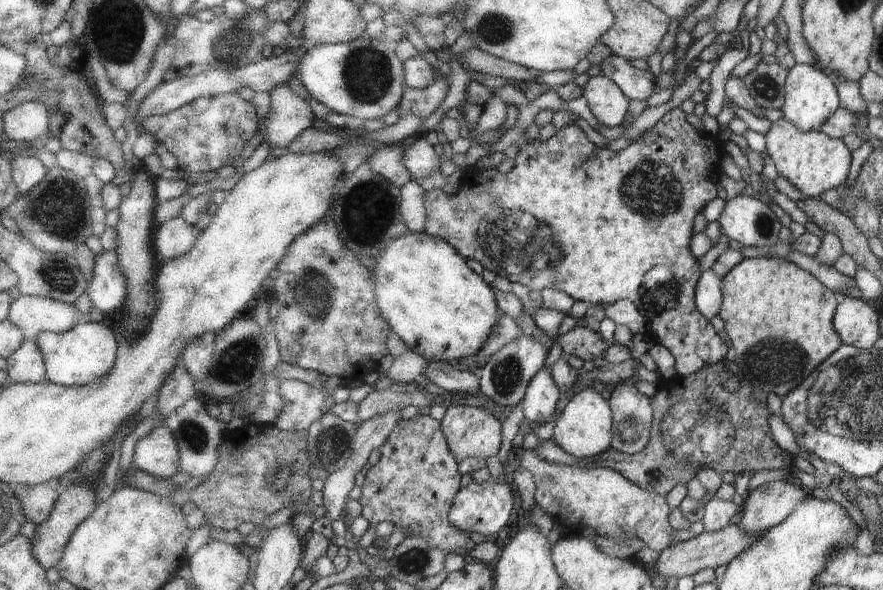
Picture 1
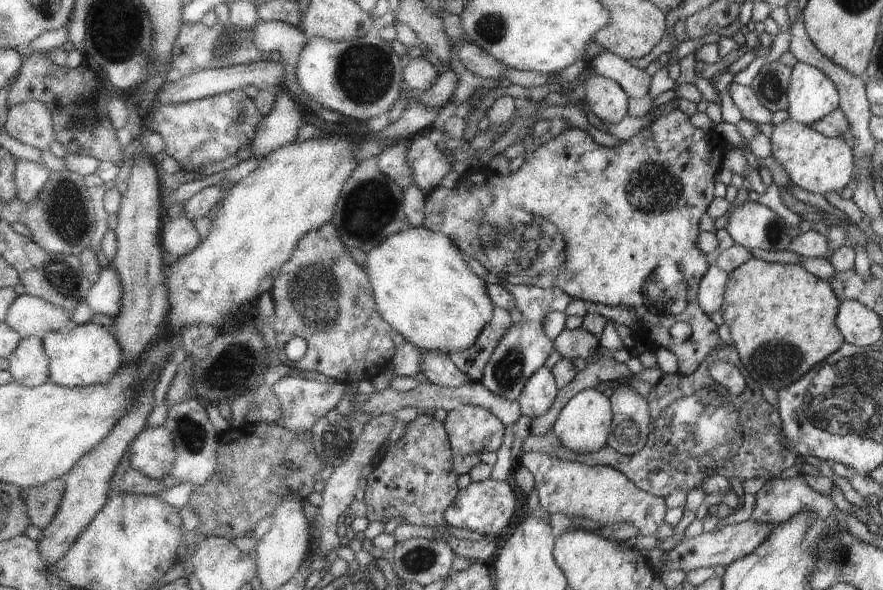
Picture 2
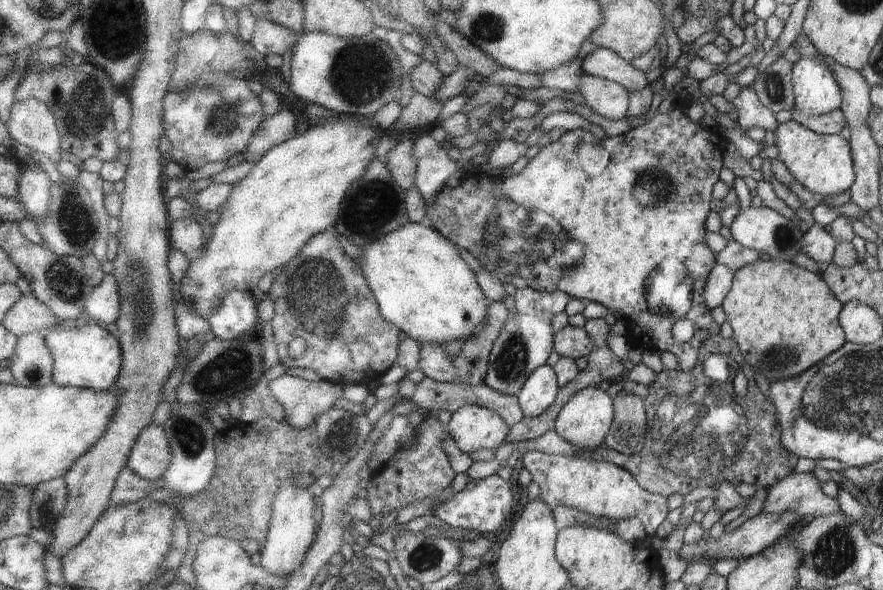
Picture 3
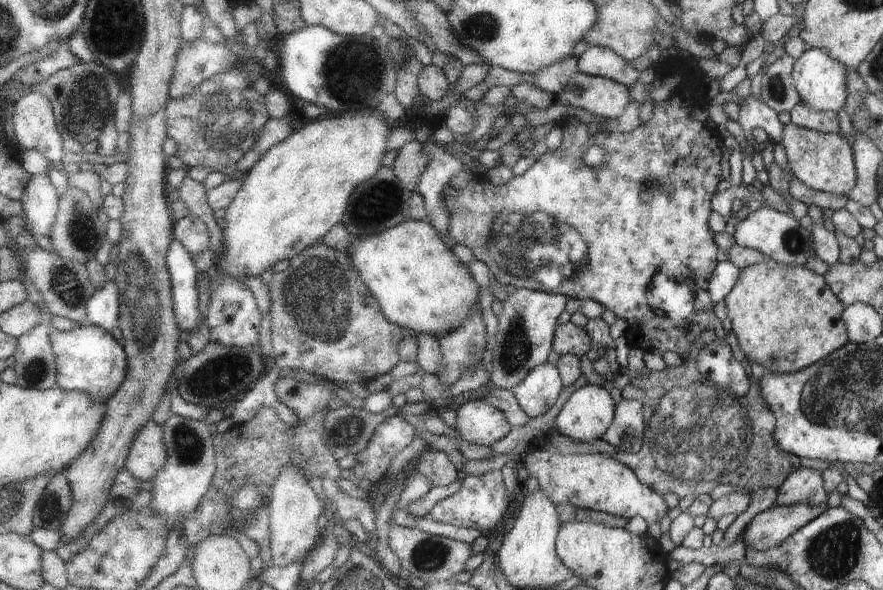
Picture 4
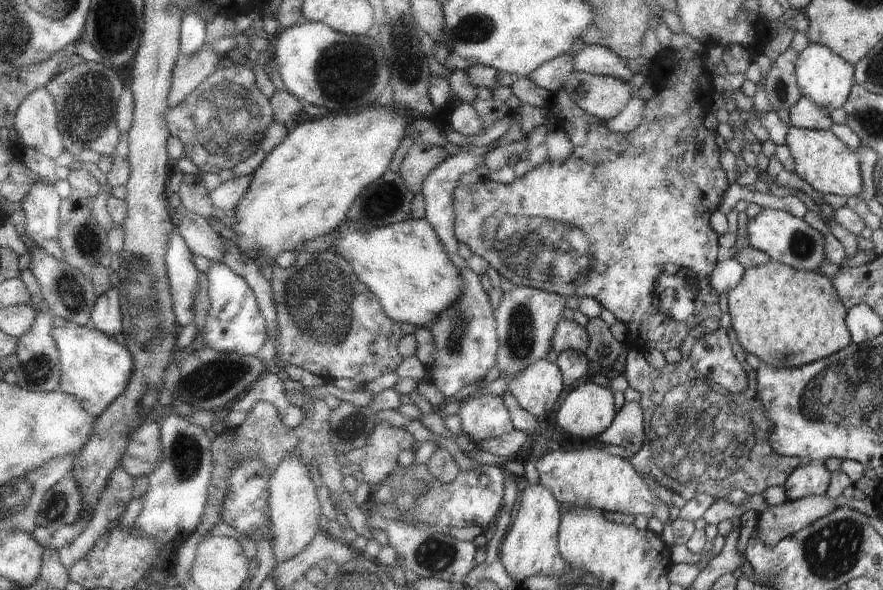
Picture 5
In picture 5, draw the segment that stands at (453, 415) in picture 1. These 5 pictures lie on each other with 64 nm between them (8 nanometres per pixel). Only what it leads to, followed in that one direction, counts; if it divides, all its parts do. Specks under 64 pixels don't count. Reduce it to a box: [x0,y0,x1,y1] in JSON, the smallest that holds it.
[461,395,512,441]

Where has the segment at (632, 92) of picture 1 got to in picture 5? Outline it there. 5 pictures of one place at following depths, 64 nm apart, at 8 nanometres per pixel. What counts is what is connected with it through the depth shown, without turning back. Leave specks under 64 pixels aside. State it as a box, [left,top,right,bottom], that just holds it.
[574,45,632,82]

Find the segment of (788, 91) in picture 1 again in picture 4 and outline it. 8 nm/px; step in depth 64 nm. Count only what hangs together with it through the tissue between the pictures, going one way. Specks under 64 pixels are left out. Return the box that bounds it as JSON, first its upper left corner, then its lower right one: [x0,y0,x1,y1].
[793,47,849,111]

